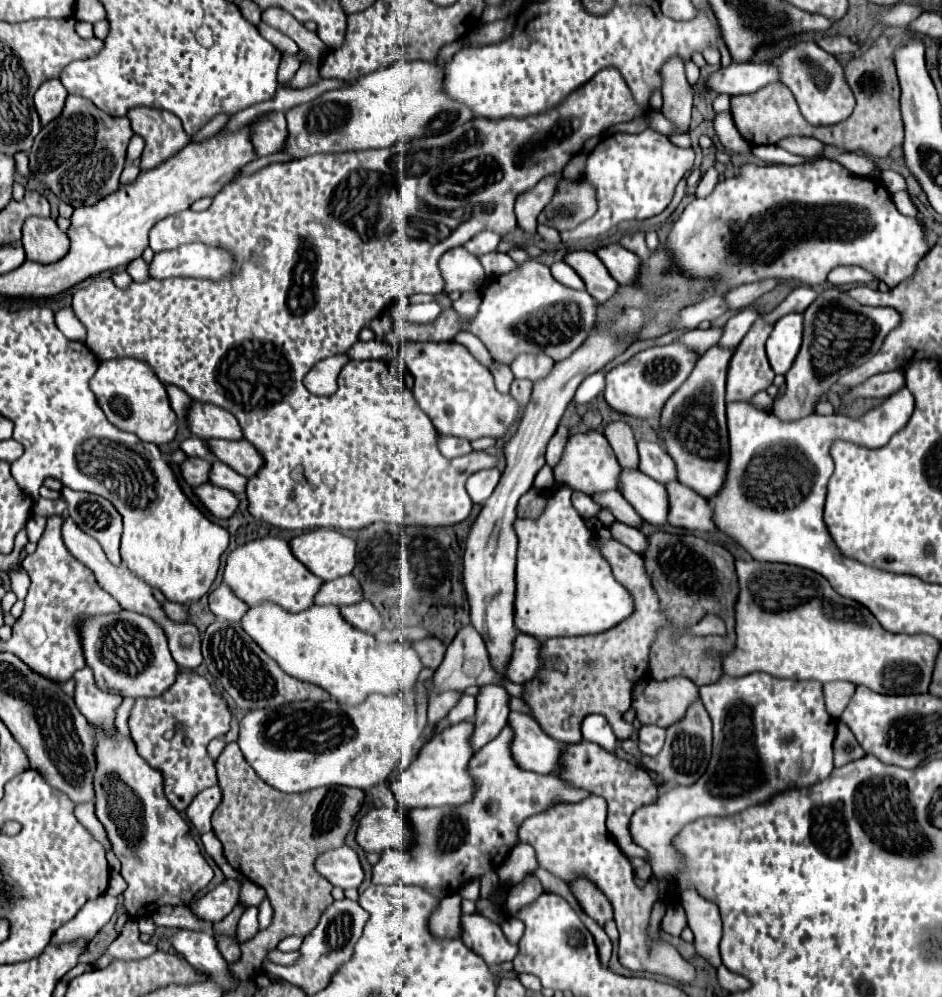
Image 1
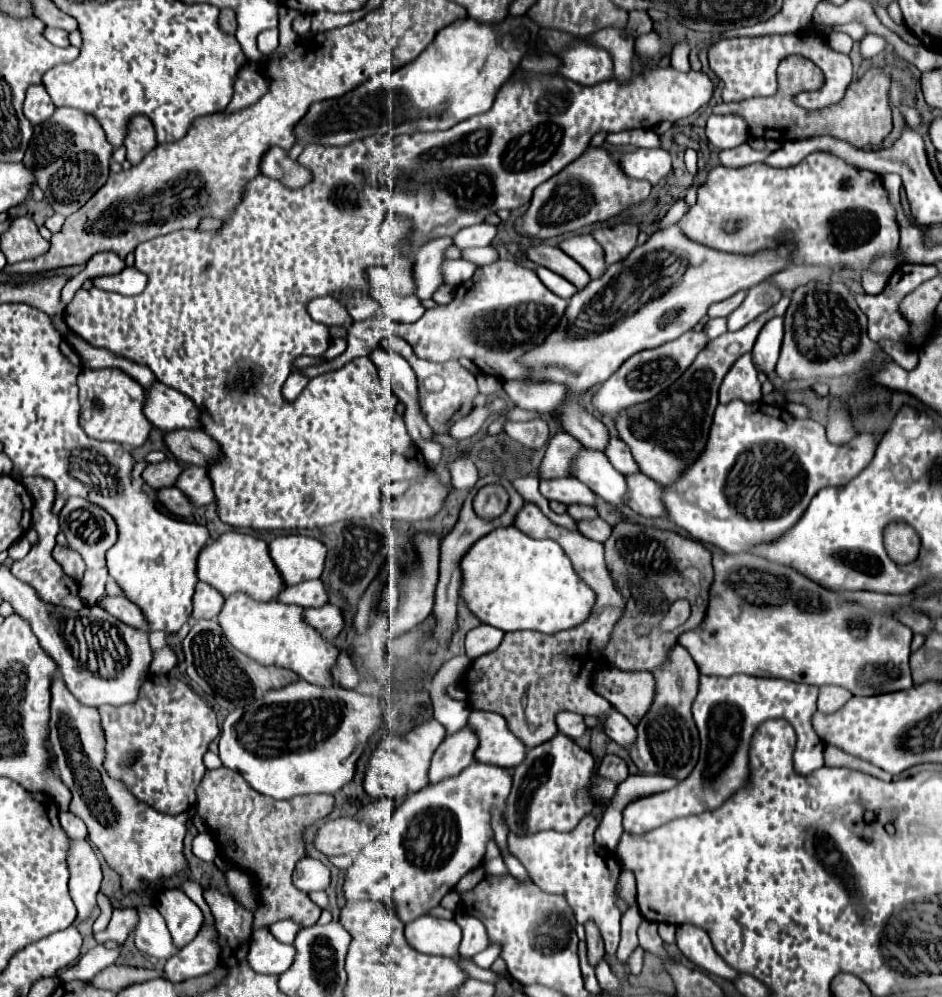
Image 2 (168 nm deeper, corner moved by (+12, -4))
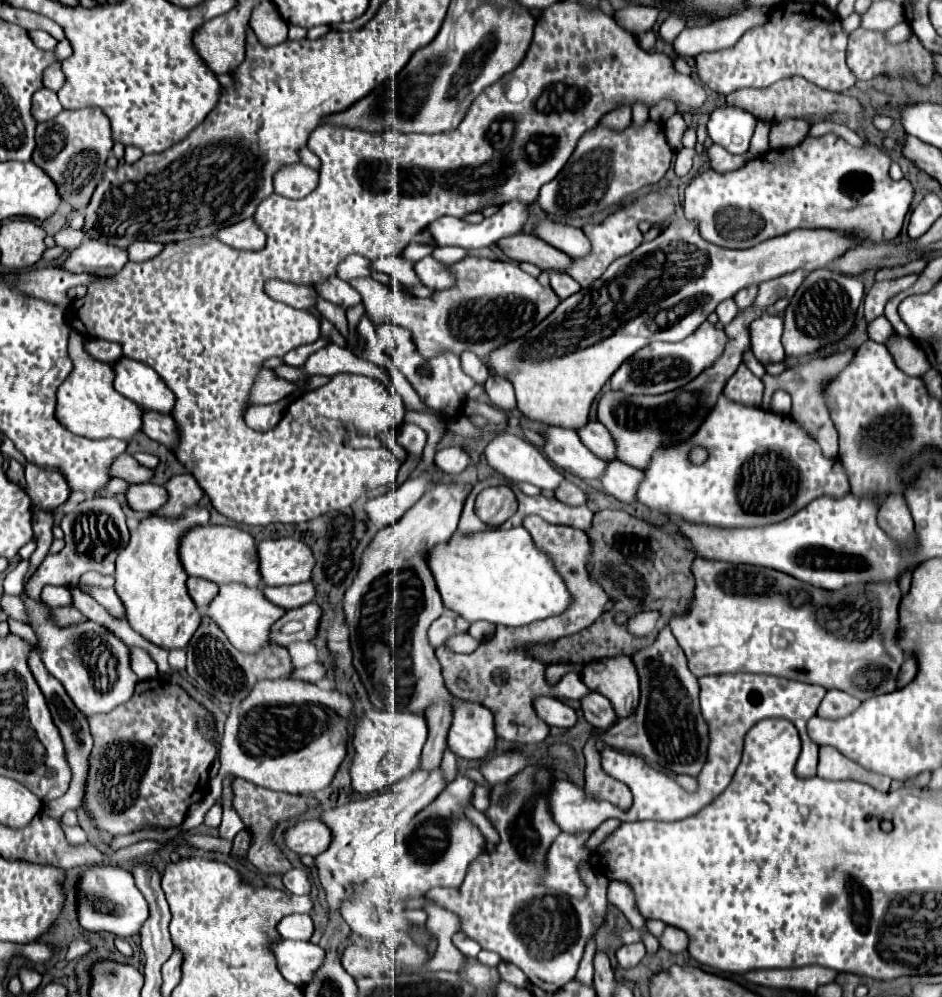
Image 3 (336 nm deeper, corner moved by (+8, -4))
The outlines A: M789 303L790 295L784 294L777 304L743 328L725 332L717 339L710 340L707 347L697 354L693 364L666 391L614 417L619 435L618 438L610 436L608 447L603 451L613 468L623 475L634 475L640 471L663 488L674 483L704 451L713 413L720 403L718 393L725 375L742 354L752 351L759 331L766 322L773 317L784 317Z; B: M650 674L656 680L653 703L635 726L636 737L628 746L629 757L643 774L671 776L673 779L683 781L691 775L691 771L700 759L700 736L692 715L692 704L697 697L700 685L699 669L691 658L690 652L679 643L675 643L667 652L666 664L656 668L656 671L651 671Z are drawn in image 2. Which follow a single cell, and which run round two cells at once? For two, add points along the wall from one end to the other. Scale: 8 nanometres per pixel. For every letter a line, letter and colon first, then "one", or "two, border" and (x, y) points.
A: two, border (618, 438), (631, 452), (632, 458), (640, 470)
B: one

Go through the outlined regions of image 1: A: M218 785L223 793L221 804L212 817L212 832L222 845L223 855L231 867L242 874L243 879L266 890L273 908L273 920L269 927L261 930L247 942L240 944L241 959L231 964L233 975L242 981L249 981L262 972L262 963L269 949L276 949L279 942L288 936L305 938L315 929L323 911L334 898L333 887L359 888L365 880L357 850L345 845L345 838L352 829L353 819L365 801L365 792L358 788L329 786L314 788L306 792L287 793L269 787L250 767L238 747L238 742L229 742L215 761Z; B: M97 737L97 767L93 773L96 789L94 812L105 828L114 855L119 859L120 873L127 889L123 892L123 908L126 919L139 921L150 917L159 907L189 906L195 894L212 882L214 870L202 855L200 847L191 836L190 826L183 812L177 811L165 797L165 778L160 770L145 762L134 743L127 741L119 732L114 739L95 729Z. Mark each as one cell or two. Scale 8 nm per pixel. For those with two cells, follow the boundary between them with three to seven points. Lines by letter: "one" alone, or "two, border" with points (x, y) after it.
A: two, border (344, 845), (325, 851), (313, 864), (315, 870), (333, 886)
B: one

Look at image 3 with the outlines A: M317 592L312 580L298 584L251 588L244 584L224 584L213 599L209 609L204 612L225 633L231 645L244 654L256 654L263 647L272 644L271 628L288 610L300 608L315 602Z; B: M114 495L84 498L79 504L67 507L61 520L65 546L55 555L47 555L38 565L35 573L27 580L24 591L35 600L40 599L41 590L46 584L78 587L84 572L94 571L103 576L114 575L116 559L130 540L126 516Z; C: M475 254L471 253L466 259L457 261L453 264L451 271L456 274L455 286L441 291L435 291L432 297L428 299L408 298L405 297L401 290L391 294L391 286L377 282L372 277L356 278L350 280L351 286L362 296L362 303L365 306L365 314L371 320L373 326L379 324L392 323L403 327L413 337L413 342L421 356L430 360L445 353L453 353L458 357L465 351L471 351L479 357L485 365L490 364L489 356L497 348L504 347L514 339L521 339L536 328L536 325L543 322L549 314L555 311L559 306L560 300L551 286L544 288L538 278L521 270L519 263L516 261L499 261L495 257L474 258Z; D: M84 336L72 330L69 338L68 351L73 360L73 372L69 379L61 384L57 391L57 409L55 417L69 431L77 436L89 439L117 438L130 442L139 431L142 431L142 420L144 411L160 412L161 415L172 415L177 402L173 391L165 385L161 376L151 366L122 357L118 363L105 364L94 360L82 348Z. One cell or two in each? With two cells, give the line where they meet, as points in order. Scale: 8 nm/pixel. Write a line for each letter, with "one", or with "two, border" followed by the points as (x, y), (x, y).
A: two, border (262, 589), (262, 593), (268, 599), (285, 611)
B: one
C: one
D: two, border (112, 365), (113, 386), (144, 410)

